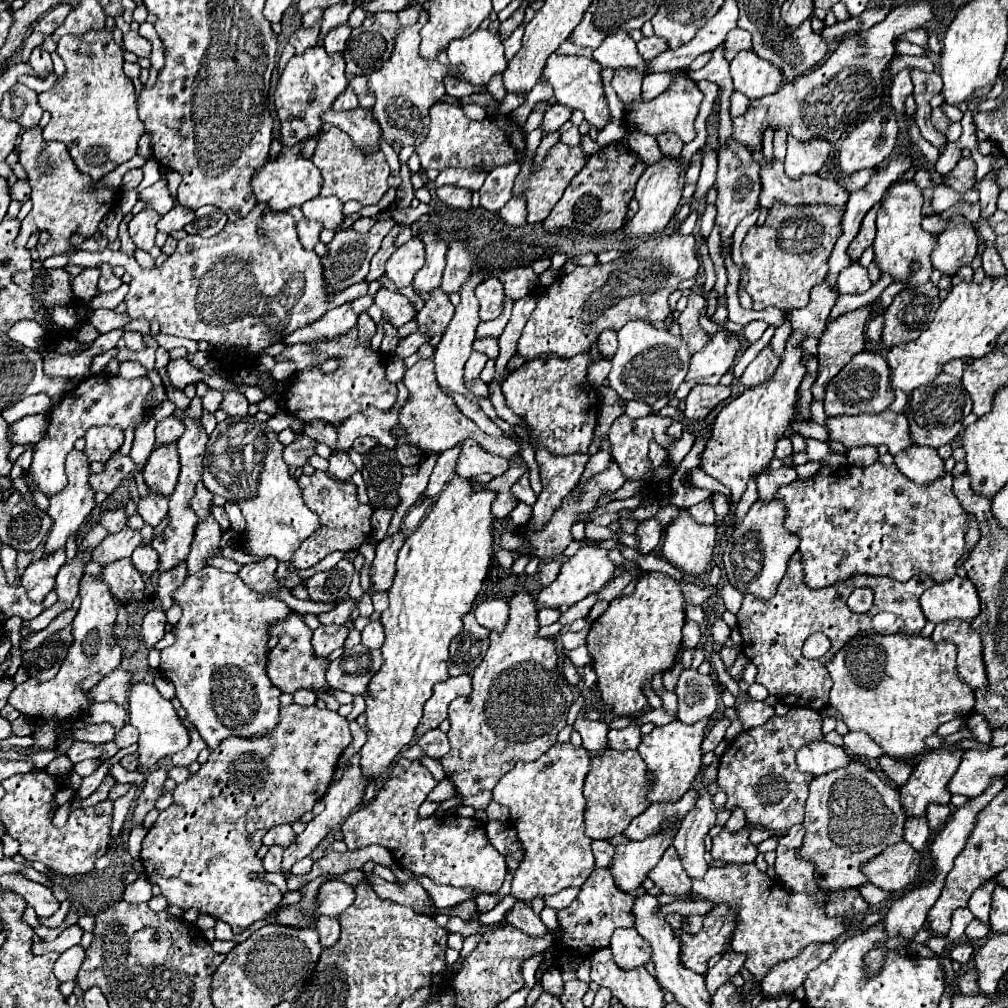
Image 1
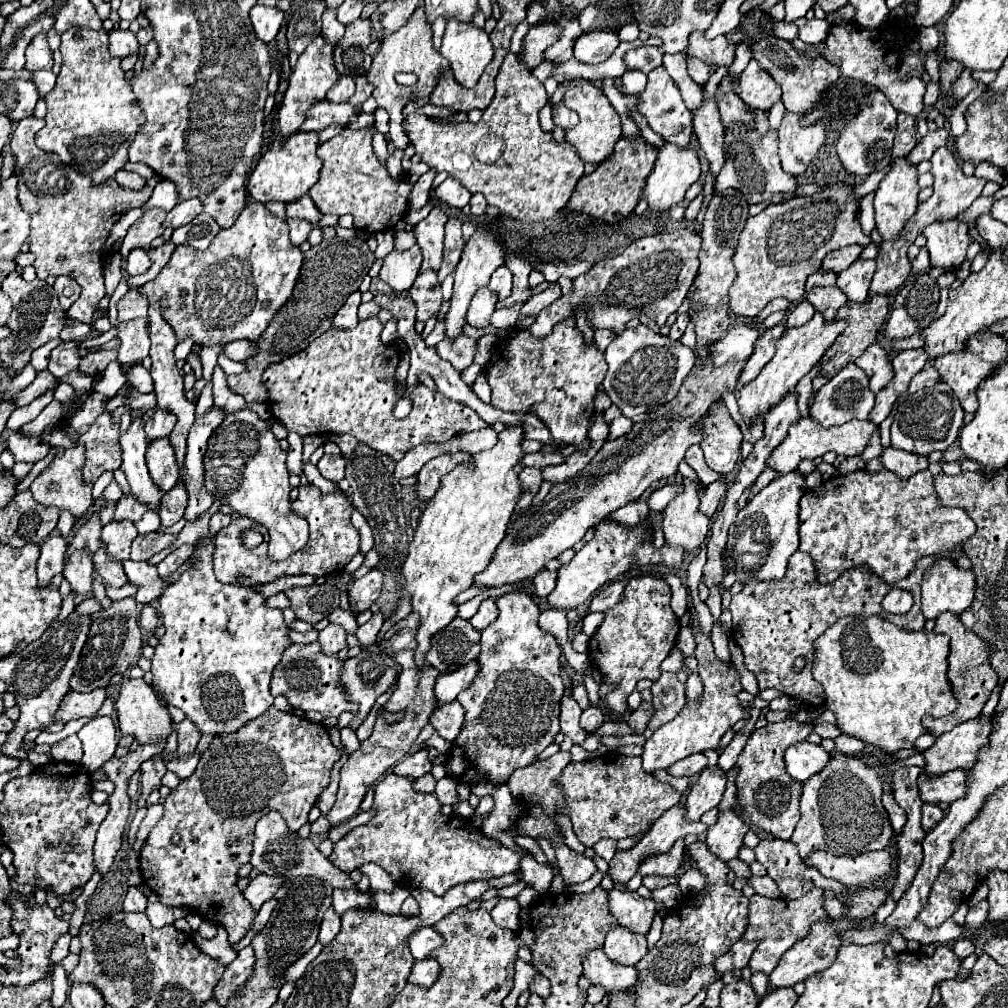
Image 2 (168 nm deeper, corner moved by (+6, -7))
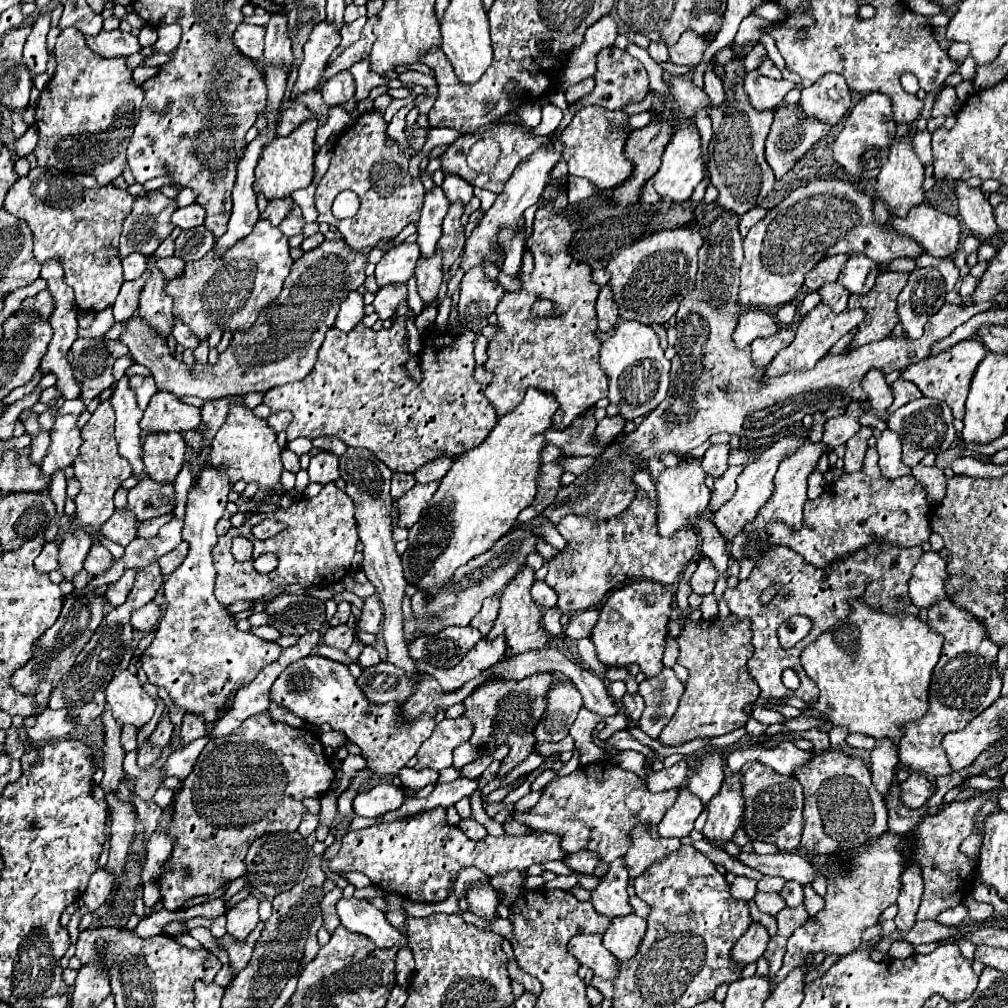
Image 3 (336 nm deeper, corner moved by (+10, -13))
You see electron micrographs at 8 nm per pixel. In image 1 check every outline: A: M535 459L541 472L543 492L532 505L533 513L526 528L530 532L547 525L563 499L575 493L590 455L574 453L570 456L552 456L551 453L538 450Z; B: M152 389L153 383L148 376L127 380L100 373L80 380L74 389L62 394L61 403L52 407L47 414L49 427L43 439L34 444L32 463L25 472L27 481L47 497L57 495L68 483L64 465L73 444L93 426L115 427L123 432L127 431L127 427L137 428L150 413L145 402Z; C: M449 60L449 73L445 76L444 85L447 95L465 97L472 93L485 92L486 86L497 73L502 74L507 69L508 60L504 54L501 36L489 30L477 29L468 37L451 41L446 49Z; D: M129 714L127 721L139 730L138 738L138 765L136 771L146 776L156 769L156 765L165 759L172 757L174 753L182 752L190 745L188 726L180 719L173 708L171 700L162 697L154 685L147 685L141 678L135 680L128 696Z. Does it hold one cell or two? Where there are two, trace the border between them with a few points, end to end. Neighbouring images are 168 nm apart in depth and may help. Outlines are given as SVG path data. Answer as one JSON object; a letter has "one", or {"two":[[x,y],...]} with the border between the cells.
{"A":"one","B":"one","C":{"two":[[448,73],[459,80],[465,80],[478,87],[484,87]]},"D":"one"}

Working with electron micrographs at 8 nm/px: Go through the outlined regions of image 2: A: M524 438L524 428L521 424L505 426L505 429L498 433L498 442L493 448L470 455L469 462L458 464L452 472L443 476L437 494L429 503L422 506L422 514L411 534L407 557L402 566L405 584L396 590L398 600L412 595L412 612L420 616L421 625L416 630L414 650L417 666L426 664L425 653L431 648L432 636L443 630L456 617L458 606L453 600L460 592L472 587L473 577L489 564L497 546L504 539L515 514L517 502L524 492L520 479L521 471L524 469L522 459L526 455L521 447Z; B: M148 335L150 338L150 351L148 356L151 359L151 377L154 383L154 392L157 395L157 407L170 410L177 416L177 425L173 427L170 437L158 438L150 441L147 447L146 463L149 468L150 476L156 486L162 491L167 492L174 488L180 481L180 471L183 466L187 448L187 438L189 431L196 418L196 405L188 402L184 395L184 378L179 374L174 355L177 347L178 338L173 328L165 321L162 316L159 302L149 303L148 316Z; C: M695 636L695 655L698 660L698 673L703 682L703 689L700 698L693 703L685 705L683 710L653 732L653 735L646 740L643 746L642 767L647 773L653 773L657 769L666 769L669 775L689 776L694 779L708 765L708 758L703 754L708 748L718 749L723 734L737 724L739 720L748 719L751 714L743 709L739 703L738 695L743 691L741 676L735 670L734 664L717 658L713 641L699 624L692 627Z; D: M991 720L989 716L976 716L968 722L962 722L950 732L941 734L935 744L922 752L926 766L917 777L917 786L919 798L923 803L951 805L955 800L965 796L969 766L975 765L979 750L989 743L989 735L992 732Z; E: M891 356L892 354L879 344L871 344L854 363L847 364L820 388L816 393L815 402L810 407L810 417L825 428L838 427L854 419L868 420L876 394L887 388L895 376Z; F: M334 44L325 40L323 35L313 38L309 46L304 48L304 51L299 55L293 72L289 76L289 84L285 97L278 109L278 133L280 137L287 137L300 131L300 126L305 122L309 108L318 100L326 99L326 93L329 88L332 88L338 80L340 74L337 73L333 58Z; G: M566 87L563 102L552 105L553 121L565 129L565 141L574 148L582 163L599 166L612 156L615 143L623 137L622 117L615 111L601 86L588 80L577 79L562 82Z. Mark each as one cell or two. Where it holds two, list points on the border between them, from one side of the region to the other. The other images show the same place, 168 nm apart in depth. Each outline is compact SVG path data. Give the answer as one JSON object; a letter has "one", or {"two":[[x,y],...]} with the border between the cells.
{"A":"one","B":{"two":[[170,437],[170,444],[180,467]]},"C":{"two":[[702,753],[698,751],[687,755],[672,763],[666,769]]},"D":{"two":[[968,767],[948,769],[938,775],[928,775],[923,771]]},"E":{"two":[[854,363],[863,370],[868,380],[868,387],[875,395]]},"F":"one","G":{"two":[[563,101],[578,116],[578,121],[565,129]]}}

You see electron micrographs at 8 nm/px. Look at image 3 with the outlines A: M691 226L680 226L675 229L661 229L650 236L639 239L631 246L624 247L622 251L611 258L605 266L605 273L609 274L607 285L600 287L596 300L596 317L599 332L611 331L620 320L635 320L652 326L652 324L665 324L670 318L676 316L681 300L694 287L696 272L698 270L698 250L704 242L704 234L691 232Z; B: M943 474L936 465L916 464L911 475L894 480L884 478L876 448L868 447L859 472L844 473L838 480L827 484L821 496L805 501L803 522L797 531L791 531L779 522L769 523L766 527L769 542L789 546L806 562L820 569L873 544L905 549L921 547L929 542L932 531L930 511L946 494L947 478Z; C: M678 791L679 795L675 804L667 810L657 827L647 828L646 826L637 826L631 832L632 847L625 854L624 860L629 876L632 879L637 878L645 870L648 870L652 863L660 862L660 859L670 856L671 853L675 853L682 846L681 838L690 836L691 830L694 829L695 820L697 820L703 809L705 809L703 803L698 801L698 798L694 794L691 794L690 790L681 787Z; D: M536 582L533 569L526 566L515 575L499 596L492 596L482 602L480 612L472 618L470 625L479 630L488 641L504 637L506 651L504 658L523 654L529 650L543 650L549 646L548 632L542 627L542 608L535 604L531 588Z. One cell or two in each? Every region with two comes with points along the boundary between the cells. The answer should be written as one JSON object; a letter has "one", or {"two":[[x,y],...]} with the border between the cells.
{"A":{"two":[[605,285],[611,290],[612,300],[621,319]]},"B":{"two":[[910,475],[921,484],[926,492],[926,501],[931,507]]},"C":{"two":[[657,827],[657,832],[661,837],[677,837],[680,839]]},"D":{"two":[[499,596],[497,615],[485,636]]}}

